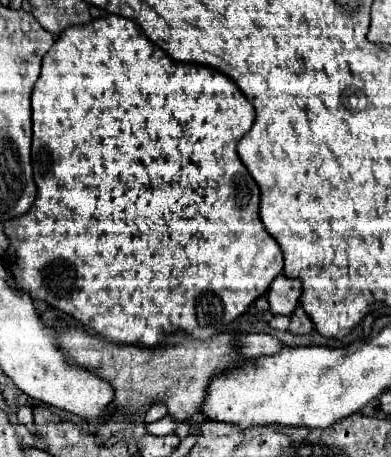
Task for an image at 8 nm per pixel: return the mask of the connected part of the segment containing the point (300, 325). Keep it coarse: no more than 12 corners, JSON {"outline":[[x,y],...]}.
{"outline":[[302,304],[292,312],[288,330],[306,334],[314,330],[314,322]]}

